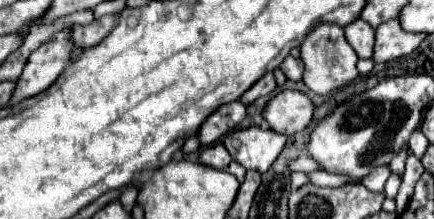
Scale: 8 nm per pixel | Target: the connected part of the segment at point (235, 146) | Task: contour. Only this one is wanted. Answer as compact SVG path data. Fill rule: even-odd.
M253 125L247 129L231 131L229 135L225 135L223 145L229 155L245 169L265 173L283 151L285 141L285 135Z

